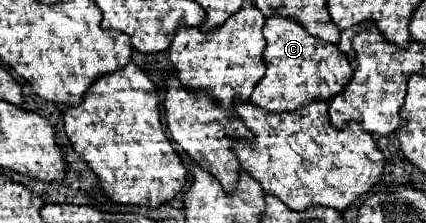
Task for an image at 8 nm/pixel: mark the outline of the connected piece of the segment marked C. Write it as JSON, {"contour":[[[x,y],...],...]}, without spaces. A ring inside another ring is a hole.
{"contour":[[[270,16],[264,24],[264,38],[266,74],[254,86],[254,92],[250,96],[250,102],[260,106],[262,110],[290,112],[300,108],[302,104],[308,104],[310,100],[328,100],[342,92],[344,84],[352,78],[350,60],[338,50],[338,44],[330,44],[318,40],[316,36],[310,36],[306,28],[302,28],[302,24],[296,24],[296,20],[288,16]]]}

